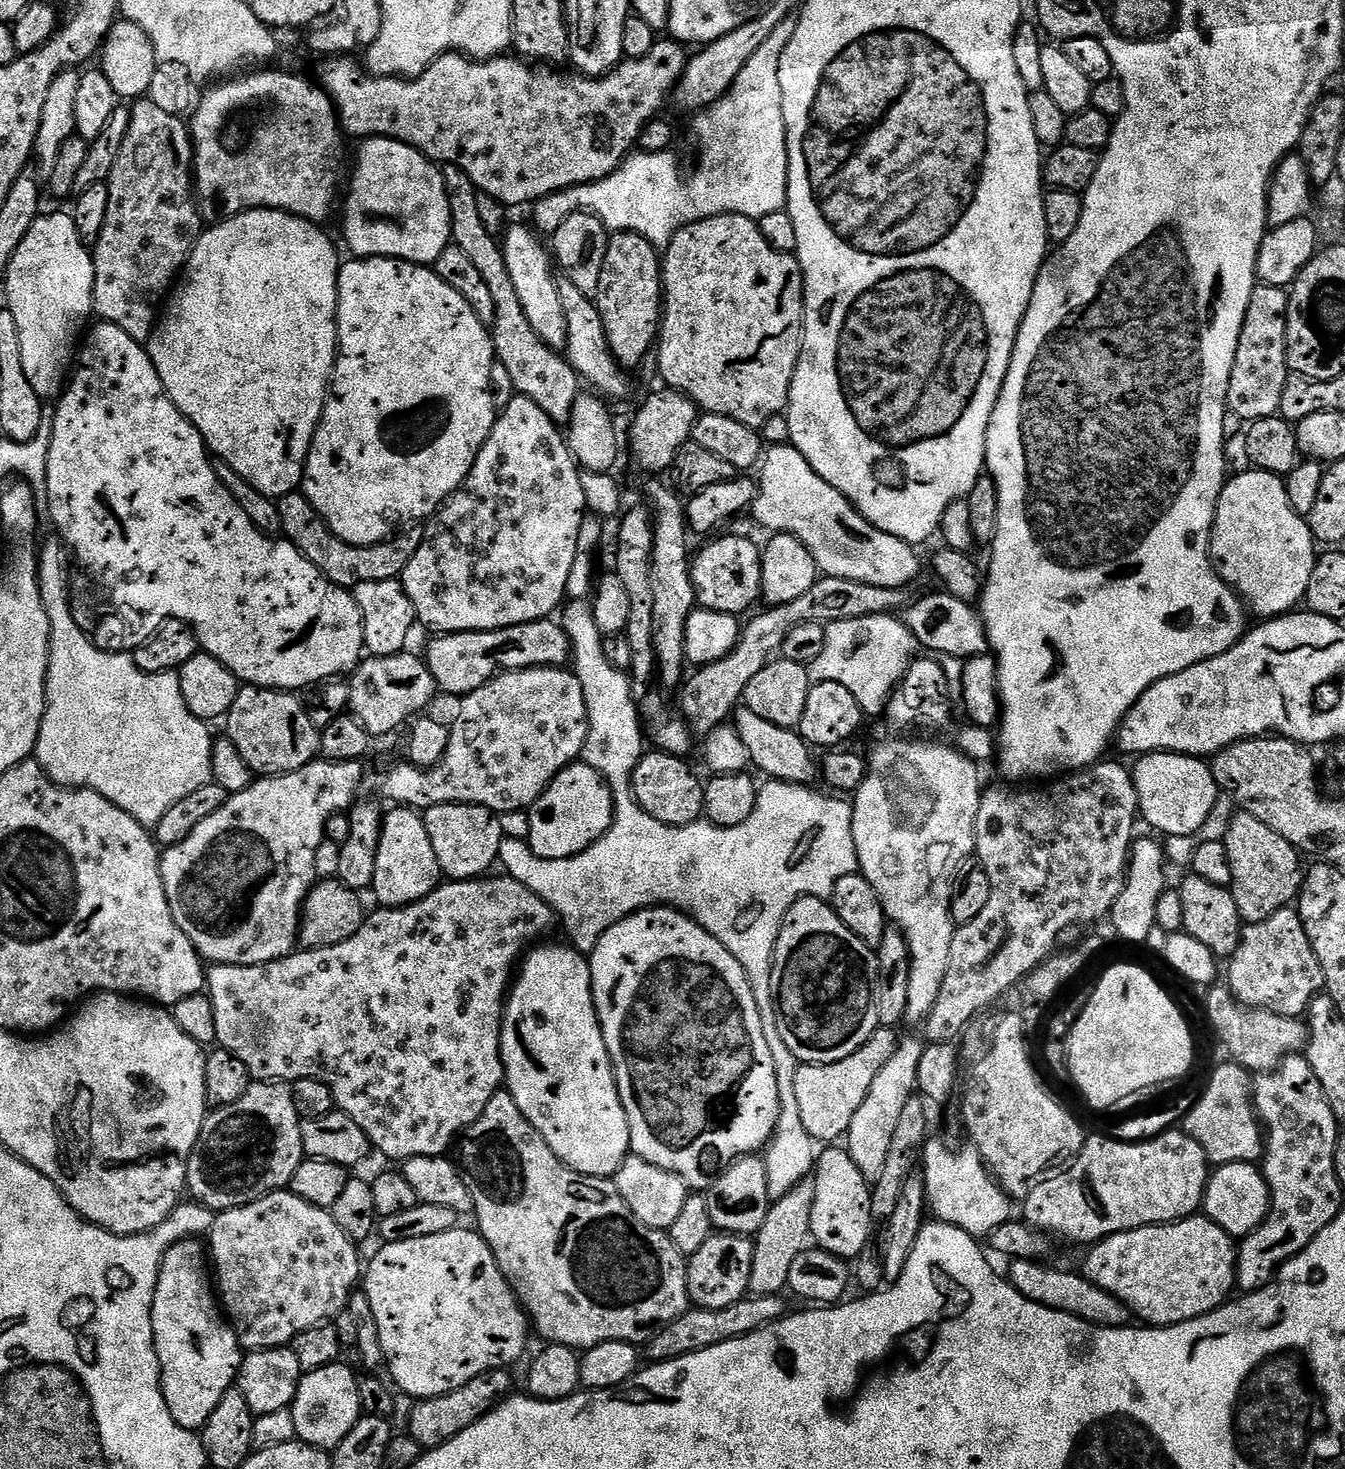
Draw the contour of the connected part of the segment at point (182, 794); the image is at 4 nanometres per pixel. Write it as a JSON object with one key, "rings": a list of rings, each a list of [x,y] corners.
{"rings":[[[59,543],[56,544],[48,544],[44,549],[39,549],[38,552],[40,597],[44,603],[46,614],[50,618],[50,630],[52,633],[48,639],[50,651],[48,653],[48,681],[44,684],[44,717],[40,727],[40,737],[36,743],[34,759],[44,769],[45,774],[53,784],[59,784],[71,789],[88,788],[91,792],[102,794],[107,800],[114,802],[114,806],[126,810],[126,814],[134,817],[144,828],[149,830],[155,829],[156,824],[162,822],[162,814],[166,814],[166,810],[170,810],[170,806],[182,802],[182,798],[188,797],[189,794],[194,794],[194,790],[198,790],[198,786],[206,786],[213,783],[212,757],[214,736],[208,733],[209,725],[205,721],[190,714],[190,710],[186,706],[186,698],[182,698],[182,686],[180,685],[179,675],[176,672],[144,672],[136,665],[135,659],[131,655],[123,652],[103,652],[92,645],[92,641],[88,639],[81,621],[72,614],[72,606],[69,593],[66,591],[66,584],[64,588],[64,564],[60,561],[62,548]]]}

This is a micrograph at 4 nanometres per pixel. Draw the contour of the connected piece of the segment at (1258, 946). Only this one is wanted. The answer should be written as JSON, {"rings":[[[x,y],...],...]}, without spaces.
{"rings":[[[1289,906],[1270,914],[1257,924],[1249,924],[1240,933],[1238,950],[1227,961],[1227,987],[1245,1008],[1270,1010],[1279,1016],[1303,1017],[1312,999],[1325,991],[1322,966],[1306,938],[1299,911]]]}

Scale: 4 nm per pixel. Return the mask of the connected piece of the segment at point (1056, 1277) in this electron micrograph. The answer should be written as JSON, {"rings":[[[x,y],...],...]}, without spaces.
{"rings":[[[1013,1259],[1006,1271],[1009,1284],[1025,1296],[1030,1302],[1038,1302],[1050,1310],[1065,1312],[1084,1320],[1087,1324],[1097,1324],[1099,1328],[1127,1328],[1130,1324],[1130,1313],[1114,1294],[1094,1286],[1088,1277],[1076,1272],[1063,1272],[1060,1268],[1047,1268],[1044,1262]]]}

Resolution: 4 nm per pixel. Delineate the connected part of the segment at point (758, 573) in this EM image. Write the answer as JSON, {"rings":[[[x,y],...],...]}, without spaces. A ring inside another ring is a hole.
{"rings":[[[724,536],[713,544],[708,544],[700,553],[695,553],[692,560],[692,585],[696,591],[696,602],[700,608],[708,608],[712,612],[731,612],[741,614],[751,606],[755,600],[761,599],[760,587],[762,586],[762,566],[760,554],[762,548],[758,543],[747,540],[744,536]]]}

